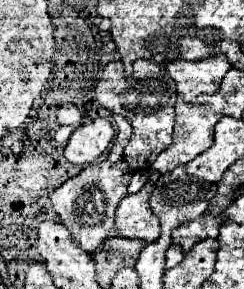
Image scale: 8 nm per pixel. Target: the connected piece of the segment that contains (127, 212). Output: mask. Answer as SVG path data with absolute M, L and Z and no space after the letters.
M146 183L136 195L126 195L116 209L116 233L126 239L138 241L156 241L160 235L160 225L150 213L148 197L152 185Z

